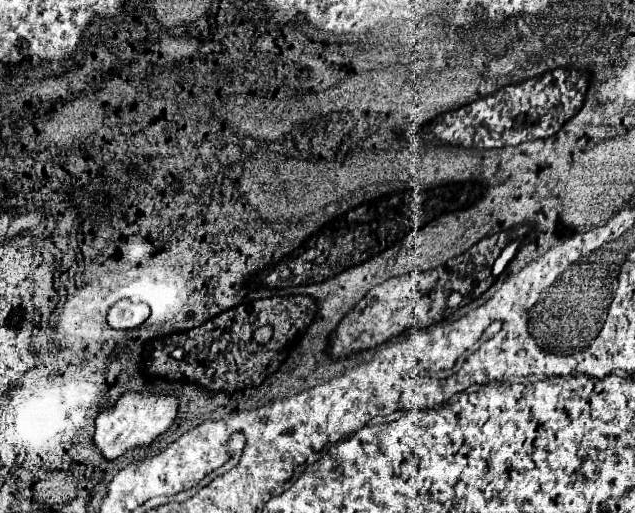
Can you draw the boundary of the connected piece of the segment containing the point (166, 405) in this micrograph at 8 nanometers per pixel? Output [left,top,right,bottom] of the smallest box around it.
[93,391,177,461]

